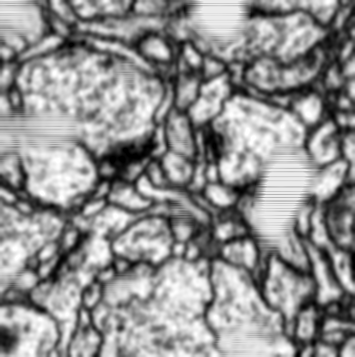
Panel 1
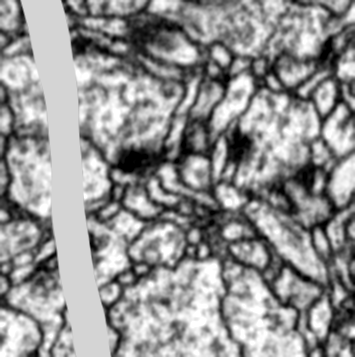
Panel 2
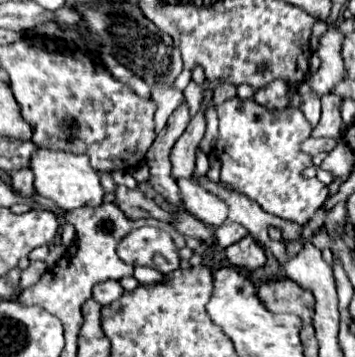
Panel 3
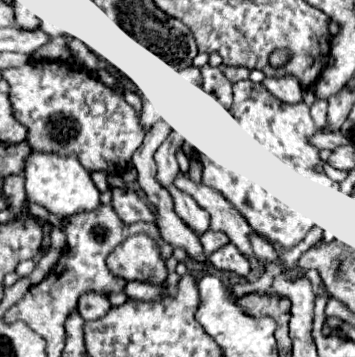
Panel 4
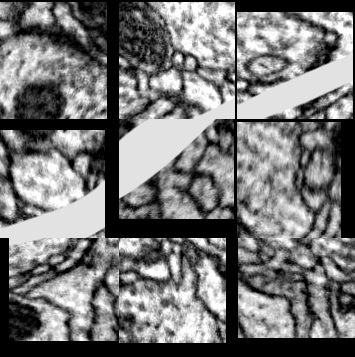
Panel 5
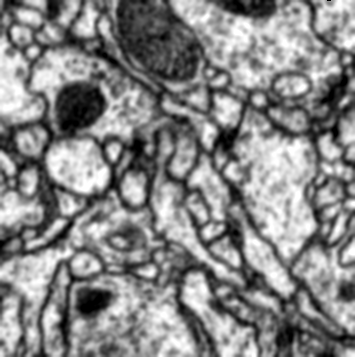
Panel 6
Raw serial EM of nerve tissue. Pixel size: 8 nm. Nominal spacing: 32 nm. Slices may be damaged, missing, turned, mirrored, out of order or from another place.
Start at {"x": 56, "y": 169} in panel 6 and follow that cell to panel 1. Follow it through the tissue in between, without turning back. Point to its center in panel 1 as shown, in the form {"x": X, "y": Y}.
{"x": 59, "y": 173}

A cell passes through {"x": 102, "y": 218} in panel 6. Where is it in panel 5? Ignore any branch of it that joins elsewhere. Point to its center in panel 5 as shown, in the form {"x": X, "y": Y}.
{"x": 69, "y": 290}

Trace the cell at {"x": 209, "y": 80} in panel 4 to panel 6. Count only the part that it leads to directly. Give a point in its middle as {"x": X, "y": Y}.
{"x": 228, "y": 111}

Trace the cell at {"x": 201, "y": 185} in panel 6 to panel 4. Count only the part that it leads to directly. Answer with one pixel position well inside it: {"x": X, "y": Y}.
{"x": 224, "y": 216}

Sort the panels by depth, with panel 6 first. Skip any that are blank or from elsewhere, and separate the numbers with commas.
6, 5, 4, 3, 2, 1

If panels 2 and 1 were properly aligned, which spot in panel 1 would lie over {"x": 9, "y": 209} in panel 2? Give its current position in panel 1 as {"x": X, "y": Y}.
{"x": 32, "y": 202}

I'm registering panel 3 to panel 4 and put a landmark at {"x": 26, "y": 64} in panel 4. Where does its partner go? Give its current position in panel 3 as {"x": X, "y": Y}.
{"x": 21, "y": 43}

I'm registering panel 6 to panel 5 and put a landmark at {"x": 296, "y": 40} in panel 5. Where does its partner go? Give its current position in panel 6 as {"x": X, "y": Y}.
{"x": 319, "y": 62}

